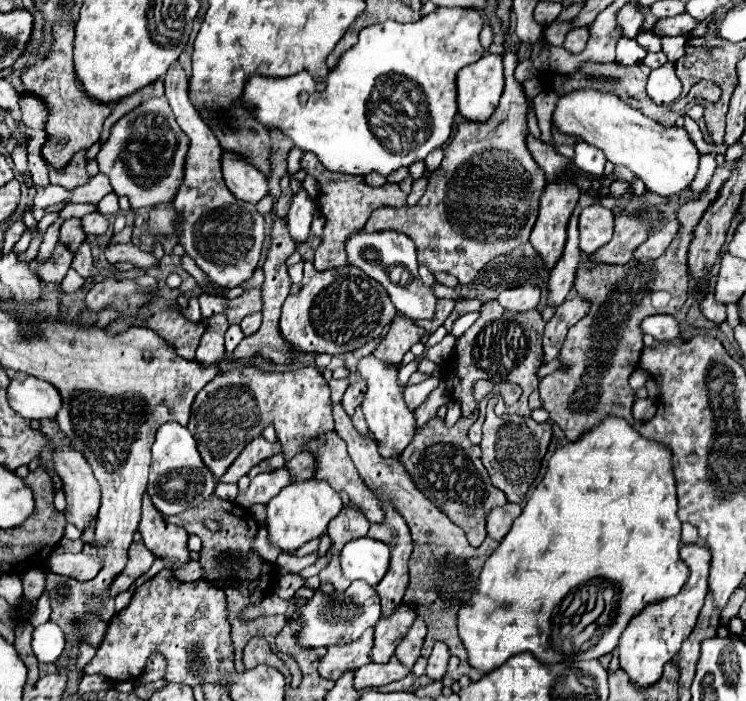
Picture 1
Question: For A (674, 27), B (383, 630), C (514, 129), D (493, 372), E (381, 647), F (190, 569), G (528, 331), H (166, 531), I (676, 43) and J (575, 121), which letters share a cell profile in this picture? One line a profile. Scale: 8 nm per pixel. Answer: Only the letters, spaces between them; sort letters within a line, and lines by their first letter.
A
B E
C
D G
F
H
I
J

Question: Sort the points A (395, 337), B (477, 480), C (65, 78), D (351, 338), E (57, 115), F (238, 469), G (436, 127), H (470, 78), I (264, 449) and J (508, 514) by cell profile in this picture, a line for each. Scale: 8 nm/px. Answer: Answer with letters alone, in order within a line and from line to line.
A
B
C E
D
F I
G
H
J

